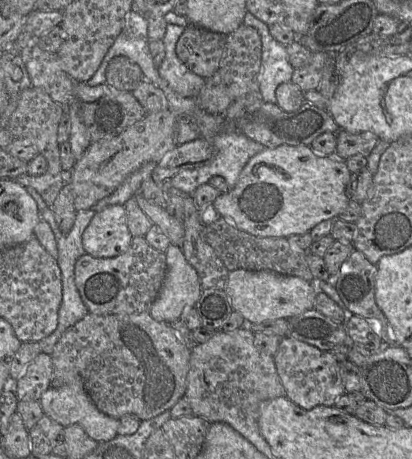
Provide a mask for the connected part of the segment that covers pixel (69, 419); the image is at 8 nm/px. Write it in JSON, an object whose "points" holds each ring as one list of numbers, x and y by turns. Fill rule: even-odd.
{"points":[[76,376,67,384,61,386,50,386,40,398,43,413,63,427,74,424,80,425,87,435,97,441,106,442,114,439,118,435,119,420,110,417,98,410,89,397,84,383,80,376]]}

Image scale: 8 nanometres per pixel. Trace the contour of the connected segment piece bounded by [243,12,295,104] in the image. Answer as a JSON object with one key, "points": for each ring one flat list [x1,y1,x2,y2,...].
{"points":[[245,14,243,25,253,27,260,35,262,43,261,66,258,74,259,92,263,101,276,104,276,88,291,82,295,68,287,60,286,46,276,41,269,33,269,26,253,14]]}

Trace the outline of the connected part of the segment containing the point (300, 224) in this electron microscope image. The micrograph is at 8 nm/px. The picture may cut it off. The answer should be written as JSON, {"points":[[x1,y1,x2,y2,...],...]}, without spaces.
{"points":[[282,145,266,148,247,162,234,188,219,194,212,208,237,229,257,237,287,238,291,235,306,234,322,221,339,219,340,213,350,203,348,183,351,174,346,160,321,156,310,146]]}

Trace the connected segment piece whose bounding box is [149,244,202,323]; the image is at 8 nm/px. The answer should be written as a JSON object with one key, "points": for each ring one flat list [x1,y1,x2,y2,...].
{"points":[[170,244,165,256,166,276,149,313,159,322,170,323,179,320,184,309,195,306,202,288,197,271,187,261,181,247]]}

